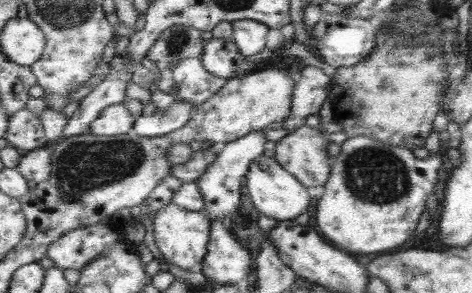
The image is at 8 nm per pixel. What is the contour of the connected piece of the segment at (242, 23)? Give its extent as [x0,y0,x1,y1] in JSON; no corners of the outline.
[230,19,268,57]

